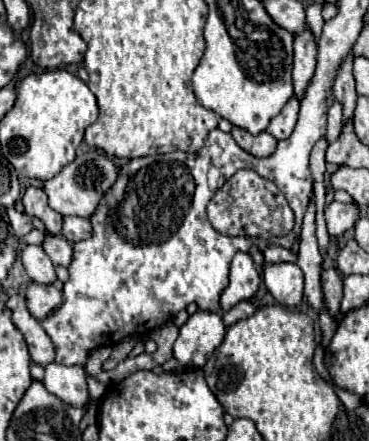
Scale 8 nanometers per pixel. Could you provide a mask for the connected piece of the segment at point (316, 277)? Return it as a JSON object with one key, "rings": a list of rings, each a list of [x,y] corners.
{"rings":[[[309,205],[305,219],[303,219],[303,231],[301,231],[301,249],[297,265],[305,273],[305,295],[313,311],[327,313],[327,307],[323,303],[323,291],[321,291],[321,273],[323,273],[323,259],[317,247],[315,237],[315,207]]]}

